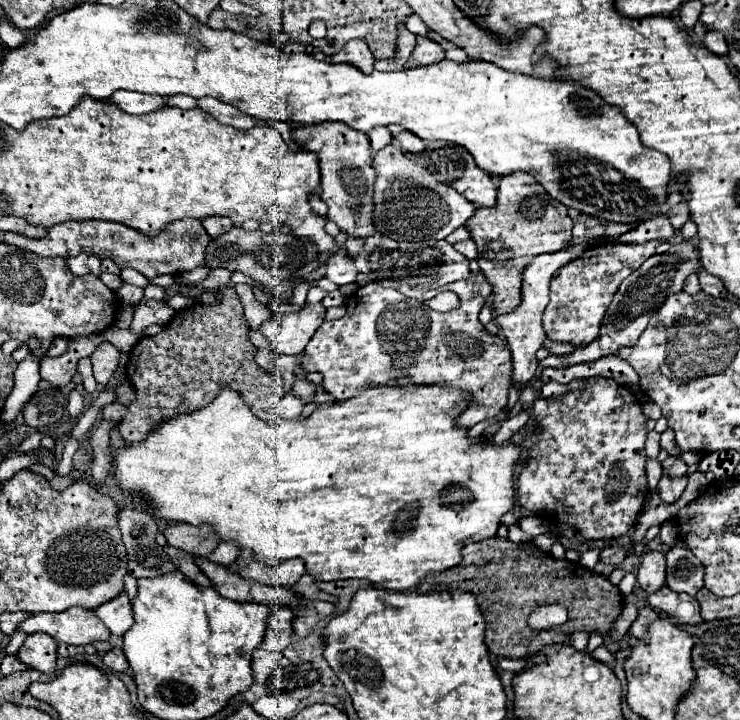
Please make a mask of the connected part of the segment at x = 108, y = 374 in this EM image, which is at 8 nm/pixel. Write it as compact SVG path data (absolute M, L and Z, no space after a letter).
M102 342L90 356L92 360L92 370L94 370L94 378L100 386L106 386L106 382L112 378L114 370L118 368L118 362L120 362L120 352L108 344L108 342Z

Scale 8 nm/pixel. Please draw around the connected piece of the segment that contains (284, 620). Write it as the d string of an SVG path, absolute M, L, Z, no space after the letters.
M276 604L262 640L262 648L266 650L274 650L280 652L288 646L288 642L292 642L292 620L294 620L294 612L290 606L286 604Z

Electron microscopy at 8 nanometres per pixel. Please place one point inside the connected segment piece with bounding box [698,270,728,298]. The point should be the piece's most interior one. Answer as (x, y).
(713, 286)

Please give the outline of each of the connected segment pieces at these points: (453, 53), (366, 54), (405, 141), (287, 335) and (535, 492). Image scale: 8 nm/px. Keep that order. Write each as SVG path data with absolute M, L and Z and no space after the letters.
M428 30L428 38L432 38L434 42L438 42L438 44L444 48L448 60L454 60L454 62L464 62L464 60L468 60L468 56L466 56L466 52L464 52L462 48L456 48L456 46L450 44L448 40L444 40L440 34L436 34L434 30Z
M350 40L338 54L330 58L332 64L350 64L356 66L358 70L370 74L374 68L374 56L364 40Z
M390 126L388 130L390 130L392 138L396 138L396 140L400 142L400 146L402 146L402 150L404 150L404 152L420 154L420 152L424 150L424 140L420 140L418 136L414 136L414 134L406 132L404 128L400 128L400 126Z
M306 304L298 312L284 316L272 316L262 324L265 338L275 352L282 354L302 354L314 332L324 322L326 308L322 304Z
M588 378L586 386L566 392L554 400L538 398L532 406L532 416L540 426L538 434L522 440L530 450L526 468L518 478L518 504L536 514L554 514L556 520L576 528L578 540L620 538L638 522L648 484L646 484L646 422L640 402L628 388L610 378Z

